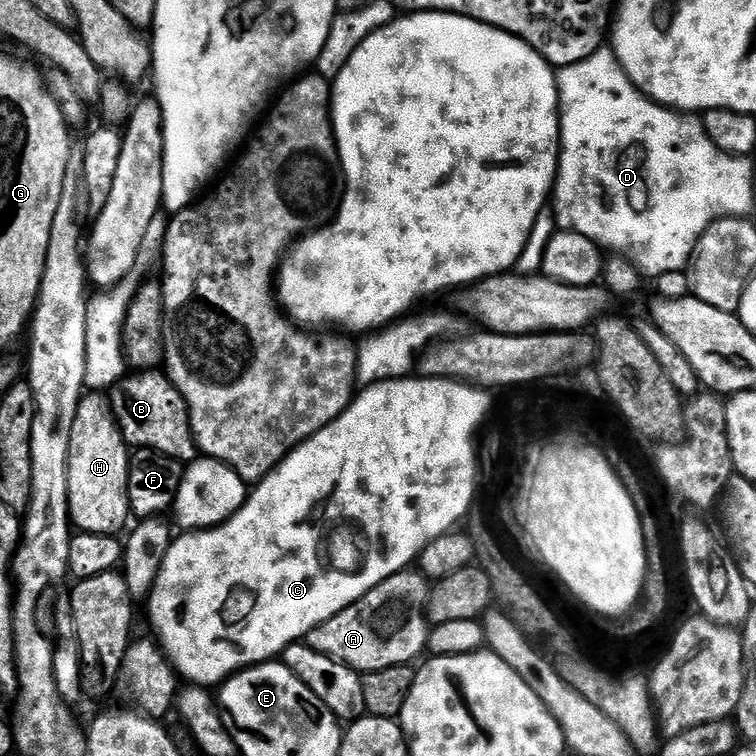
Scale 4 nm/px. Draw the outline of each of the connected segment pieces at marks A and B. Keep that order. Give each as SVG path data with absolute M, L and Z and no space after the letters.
M419 571L396 572L378 582L378 586L358 598L358 602L334 614L334 618L314 626L314 630L308 632L306 643L318 650L318 654L326 654L361 674L399 664L411 665L412 659L428 646L430 625L426 609L429 591L429 581Z
M163 371L141 372L144 372L141 376L129 375L120 380L110 392L112 415L125 442L133 449L161 452L181 462L197 459L196 439L192 436L192 423L182 394L169 382Z

